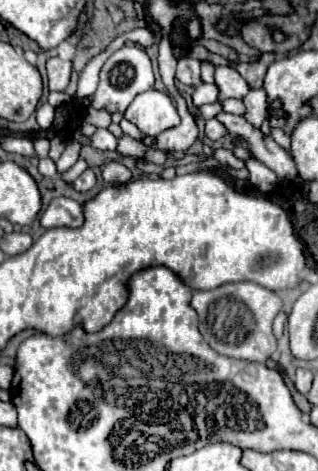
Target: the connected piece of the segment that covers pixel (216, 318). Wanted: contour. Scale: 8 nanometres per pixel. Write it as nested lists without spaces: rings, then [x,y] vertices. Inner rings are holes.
[[[254,282],[224,284],[214,290],[194,292],[192,308],[198,312],[200,332],[204,340],[216,352],[232,358],[242,358],[242,360],[266,362],[268,356],[276,350],[272,320],[282,310],[282,300],[276,292]]]

